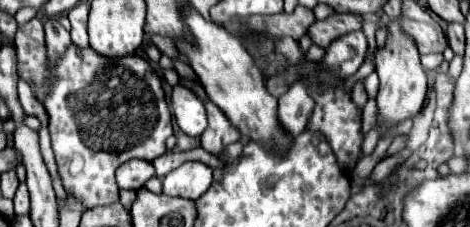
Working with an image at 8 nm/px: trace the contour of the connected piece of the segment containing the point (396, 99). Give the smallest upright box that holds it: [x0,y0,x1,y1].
[375,17,427,135]

